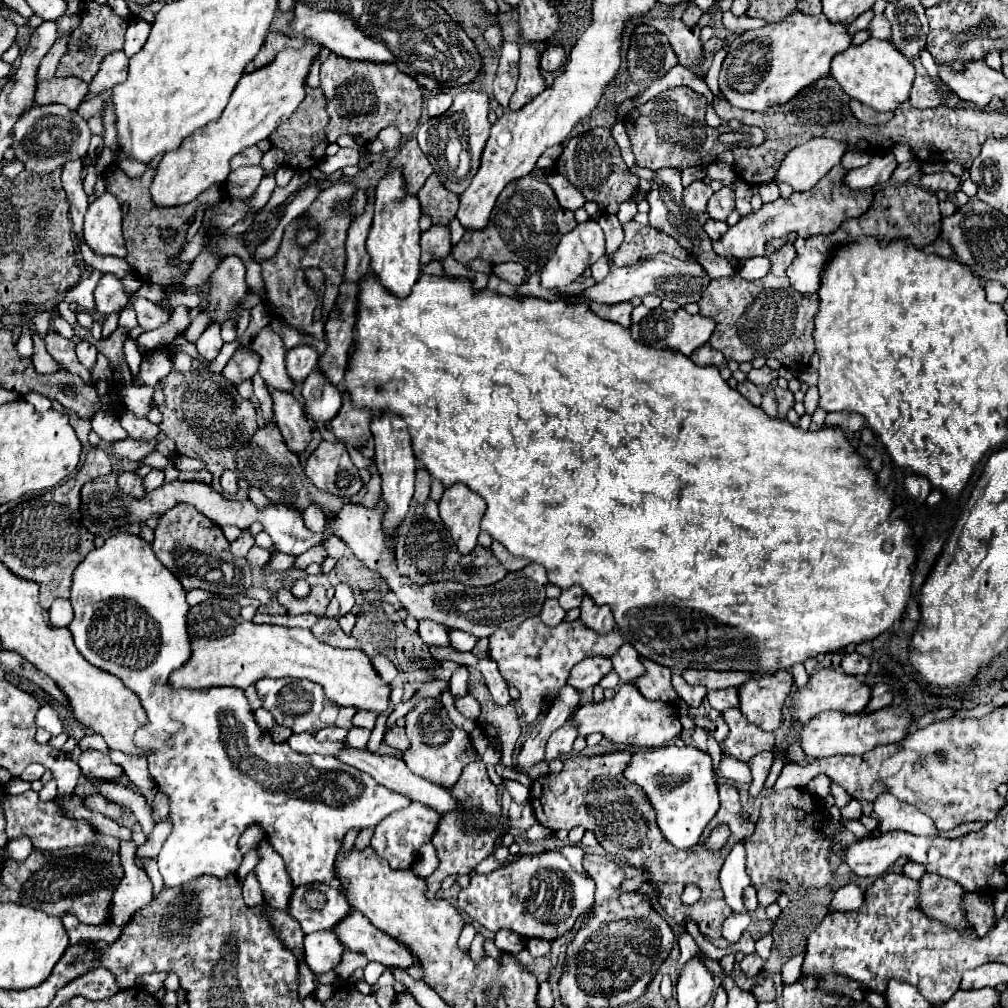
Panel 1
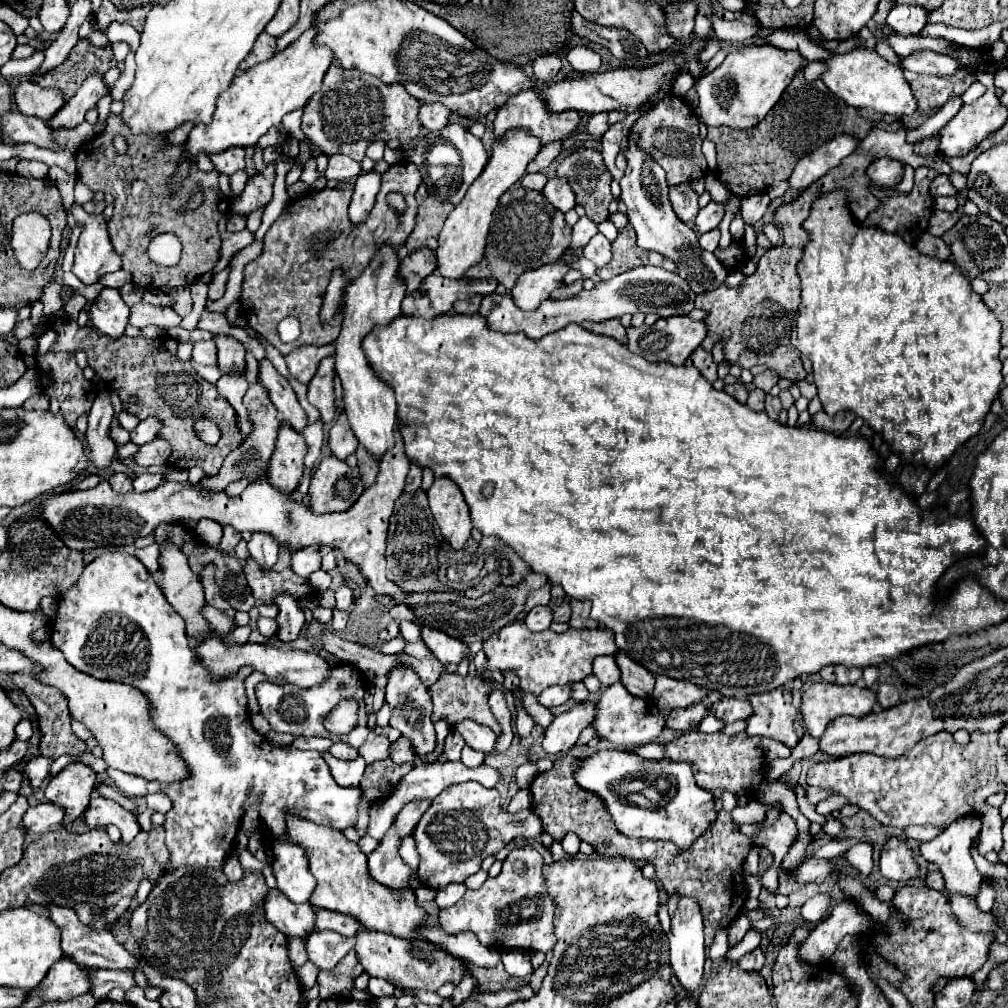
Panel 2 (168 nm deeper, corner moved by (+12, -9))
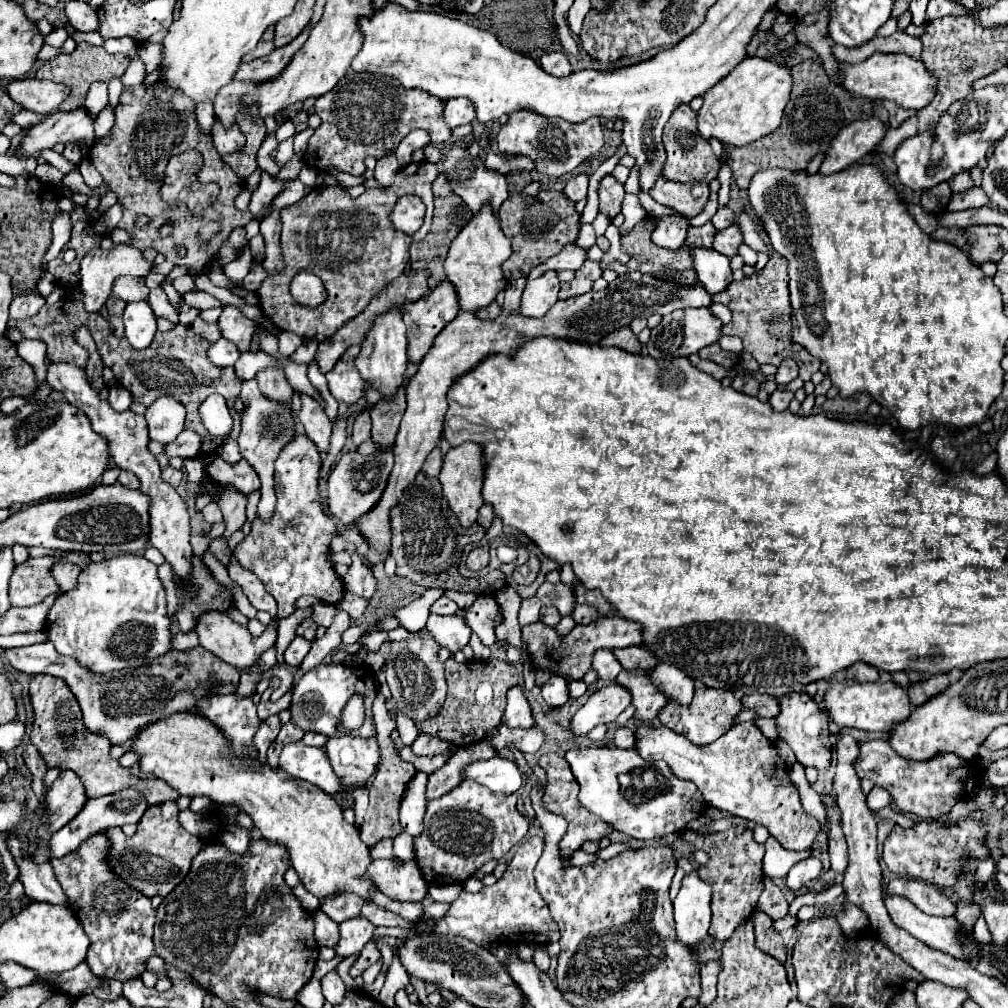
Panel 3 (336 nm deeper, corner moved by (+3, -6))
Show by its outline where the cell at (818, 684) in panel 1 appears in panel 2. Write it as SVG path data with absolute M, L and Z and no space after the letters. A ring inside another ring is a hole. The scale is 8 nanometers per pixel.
M812 683L806 691L802 691L802 705L800 715L804 719L804 725L812 737L820 737L828 725L830 719L840 715L854 715L864 717L868 711L872 711L876 705L876 695L870 687L858 687L858 685L838 685L838 683Z

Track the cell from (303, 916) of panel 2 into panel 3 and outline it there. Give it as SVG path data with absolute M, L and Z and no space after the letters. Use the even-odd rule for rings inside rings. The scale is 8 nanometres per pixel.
M315 910L315 912L309 912L315 920L315 938L317 938L317 944L319 946L329 946L329 948L335 948L337 942L339 942L339 924L333 922L325 912L321 910Z

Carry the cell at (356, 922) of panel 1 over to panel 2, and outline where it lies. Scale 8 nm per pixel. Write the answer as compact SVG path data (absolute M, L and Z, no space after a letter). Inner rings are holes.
M362 929L356 933L354 953L358 955L360 965L370 977L382 977L396 987L436 991L446 981L458 983L462 977L462 961L448 955L446 951L438 949L438 945L428 941L402 941L386 933L372 933Z

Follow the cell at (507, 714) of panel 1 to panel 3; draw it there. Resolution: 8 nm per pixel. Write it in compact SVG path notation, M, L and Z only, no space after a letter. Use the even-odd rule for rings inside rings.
M451 656L445 662L445 678L449 684L447 700L435 718L417 722L421 734L437 736L441 740L453 742L457 746L473 744L485 740L497 726L503 722L505 712L505 694L509 688L517 686L517 668L503 660L485 660L485 662L455 662Z

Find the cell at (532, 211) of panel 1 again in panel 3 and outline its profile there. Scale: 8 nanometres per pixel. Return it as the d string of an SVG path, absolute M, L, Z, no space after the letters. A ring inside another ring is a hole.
M541 190L537 198L511 194L509 202L501 206L499 216L501 216L501 230L513 244L513 254L503 262L503 274L507 282L527 278L531 268L559 254L561 248L565 244L571 244L579 234L579 212L563 192Z

